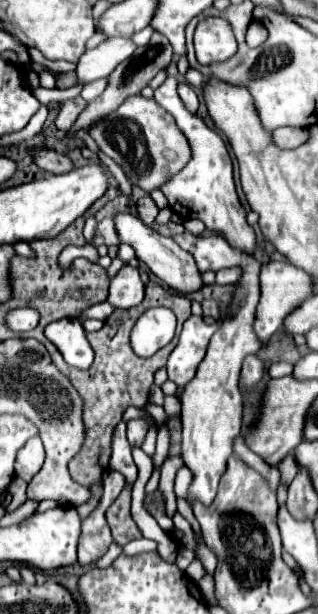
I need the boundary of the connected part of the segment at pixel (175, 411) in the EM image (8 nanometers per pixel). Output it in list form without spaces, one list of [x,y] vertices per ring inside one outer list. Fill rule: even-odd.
[[[166,397],[166,401],[164,401],[164,411],[166,411],[168,419],[178,417],[181,412],[181,402],[178,401],[176,397]]]

